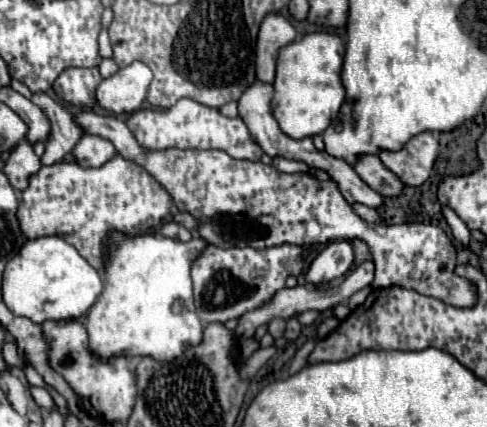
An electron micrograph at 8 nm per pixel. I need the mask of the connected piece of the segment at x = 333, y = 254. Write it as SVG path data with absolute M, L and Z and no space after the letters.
M333 241L309 265L305 281L313 285L327 285L343 277L353 263L353 247L347 241Z

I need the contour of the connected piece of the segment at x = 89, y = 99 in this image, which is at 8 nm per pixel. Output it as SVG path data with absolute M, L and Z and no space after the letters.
M71 67L65 69L53 83L53 89L57 93L59 99L77 105L81 103L83 107L91 107L95 105L95 89L101 83L101 73L97 67L91 69L79 69L79 67Z

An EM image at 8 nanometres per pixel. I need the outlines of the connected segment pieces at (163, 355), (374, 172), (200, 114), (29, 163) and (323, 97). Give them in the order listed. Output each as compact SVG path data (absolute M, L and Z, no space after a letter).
M113 233L111 239L105 289L87 315L91 351L99 359L143 355L155 361L173 361L185 349L199 345L203 327L195 315L189 269L207 243L199 235L187 243L151 233L137 237Z
M365 155L355 163L357 175L379 195L383 197L397 197L403 191L403 181L389 171L377 155Z
M179 99L171 109L141 109L125 119L127 127L139 141L139 145L147 151L163 151L163 149L213 149L219 147L227 151L235 159L259 161L263 151L251 139L247 125L241 117L225 117L219 109L207 107L193 99Z
M21 139L15 149L11 151L9 159L5 161L5 175L9 177L11 185L19 191L23 191L29 185L29 179L41 169L39 157L33 151L33 145L27 139Z
M309 33L301 41L293 41L279 51L271 109L285 135L291 139L319 135L339 115L345 99L345 87L341 83L343 55L345 45L333 33Z

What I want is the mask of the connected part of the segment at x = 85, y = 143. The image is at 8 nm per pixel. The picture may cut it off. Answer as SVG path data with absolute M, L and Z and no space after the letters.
M83 135L71 151L75 163L79 163L81 167L101 167L115 153L117 151L113 143L107 139L99 139L97 135Z

